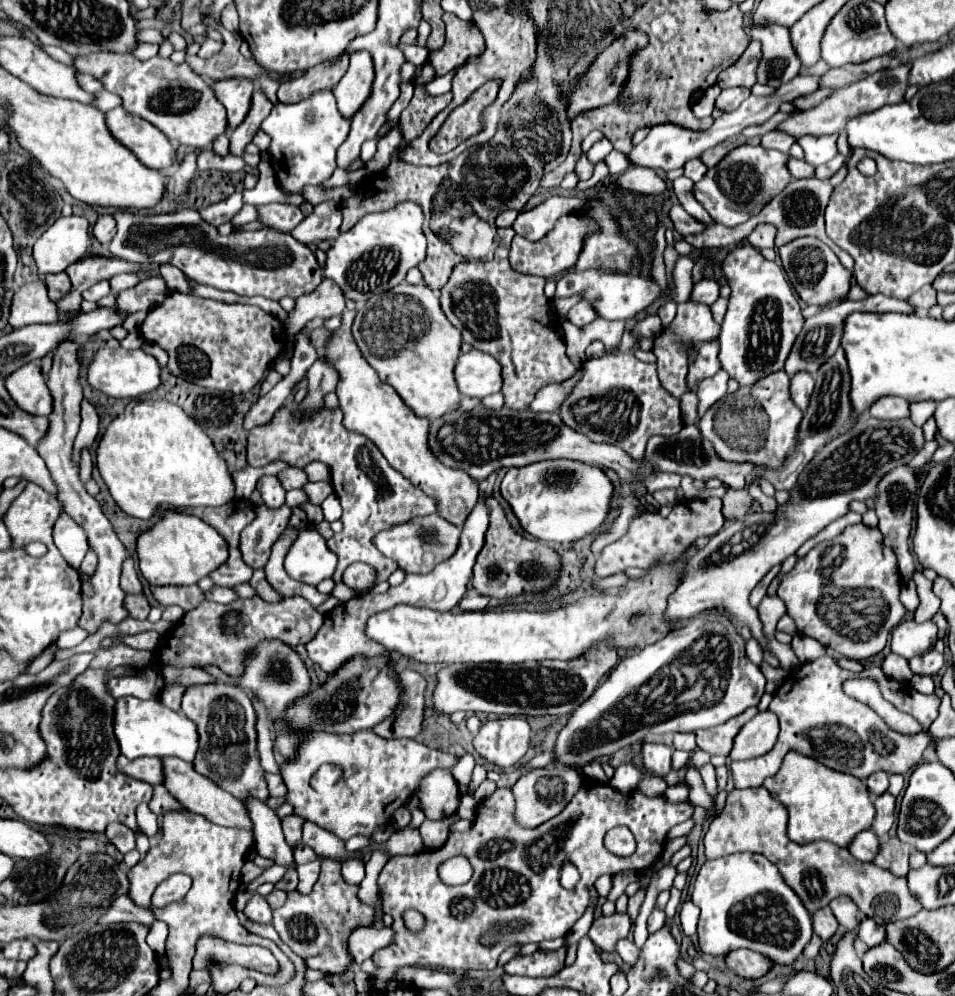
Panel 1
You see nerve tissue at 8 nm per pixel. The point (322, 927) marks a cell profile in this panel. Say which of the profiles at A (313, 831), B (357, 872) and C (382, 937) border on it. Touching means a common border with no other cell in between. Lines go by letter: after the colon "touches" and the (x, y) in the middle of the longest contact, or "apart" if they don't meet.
A: touches (333, 859)
B: touches (343, 877)
C: touches (349, 936)

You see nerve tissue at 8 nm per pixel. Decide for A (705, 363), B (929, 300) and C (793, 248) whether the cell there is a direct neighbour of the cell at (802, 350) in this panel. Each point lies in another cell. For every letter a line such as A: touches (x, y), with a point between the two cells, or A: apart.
A: apart
B: touches (911, 305)
C: touches (839, 302)

